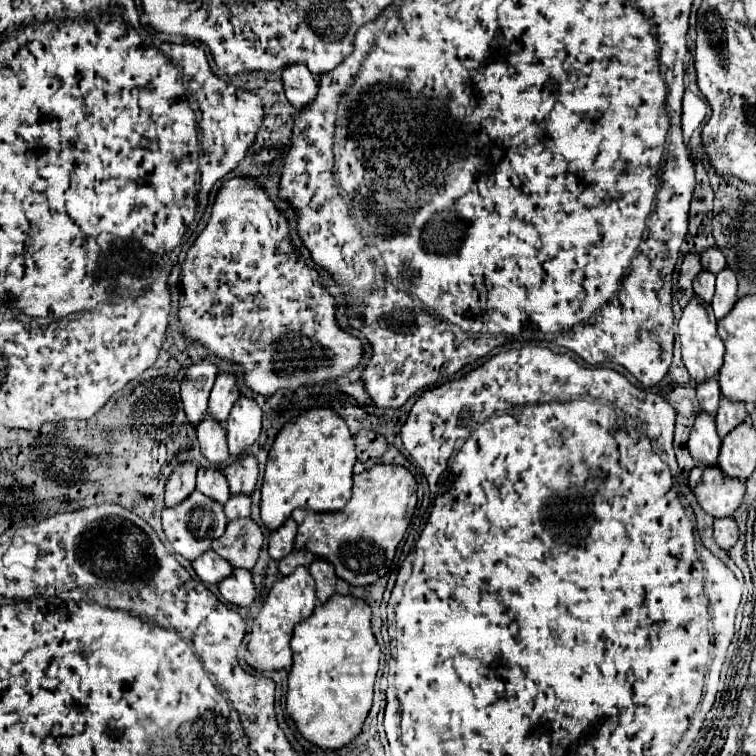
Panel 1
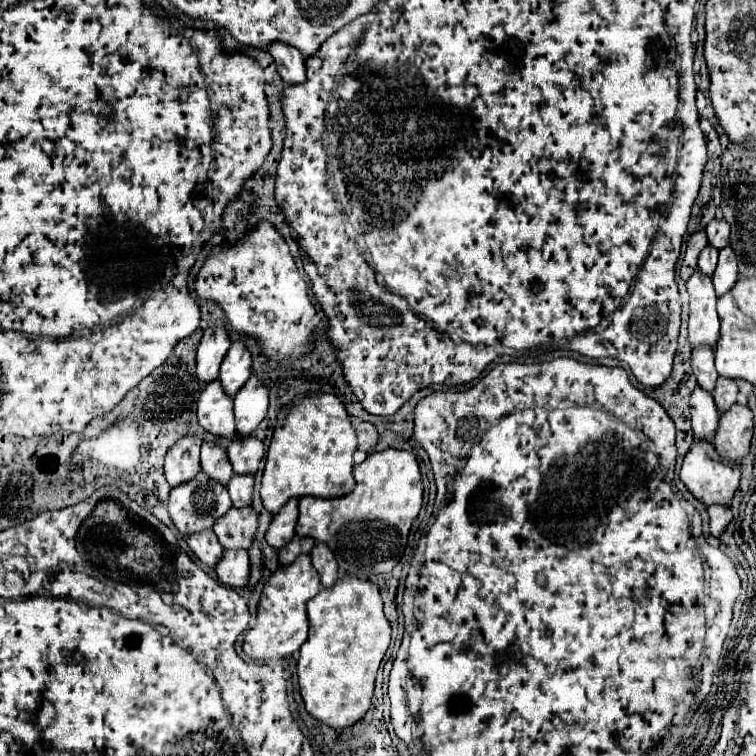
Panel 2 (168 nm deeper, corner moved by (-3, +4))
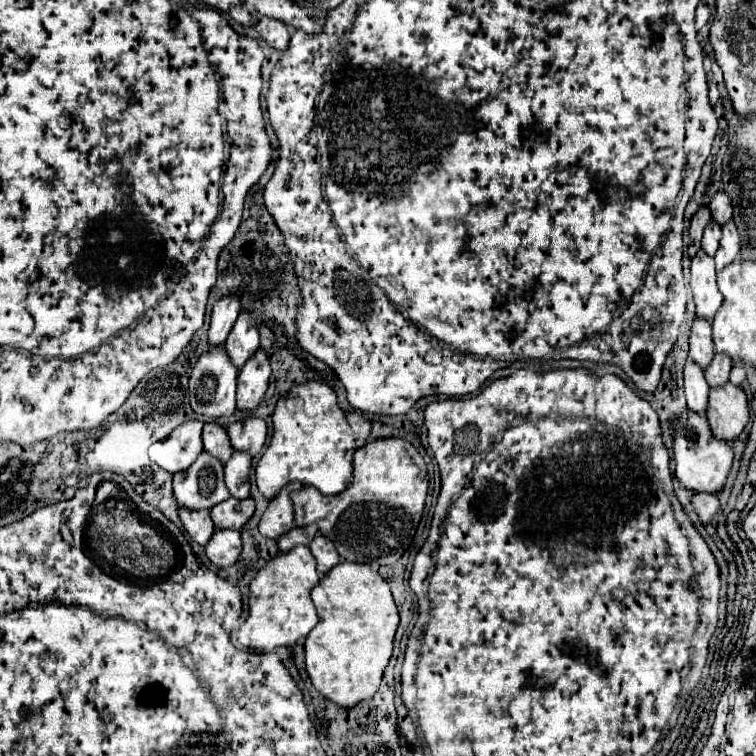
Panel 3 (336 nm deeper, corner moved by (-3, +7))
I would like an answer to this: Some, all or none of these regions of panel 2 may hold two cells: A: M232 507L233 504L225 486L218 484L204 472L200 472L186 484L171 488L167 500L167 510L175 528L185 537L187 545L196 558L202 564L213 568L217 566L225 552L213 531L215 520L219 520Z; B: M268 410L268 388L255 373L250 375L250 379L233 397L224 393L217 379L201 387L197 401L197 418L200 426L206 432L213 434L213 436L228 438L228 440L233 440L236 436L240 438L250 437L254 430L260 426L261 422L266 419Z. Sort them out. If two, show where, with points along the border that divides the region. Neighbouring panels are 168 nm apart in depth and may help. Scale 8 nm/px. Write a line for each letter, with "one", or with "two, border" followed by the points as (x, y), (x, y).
A: two, border (212, 530), (202, 530), (185, 537)
B: two, border (233, 397), (232, 411), (236, 435)

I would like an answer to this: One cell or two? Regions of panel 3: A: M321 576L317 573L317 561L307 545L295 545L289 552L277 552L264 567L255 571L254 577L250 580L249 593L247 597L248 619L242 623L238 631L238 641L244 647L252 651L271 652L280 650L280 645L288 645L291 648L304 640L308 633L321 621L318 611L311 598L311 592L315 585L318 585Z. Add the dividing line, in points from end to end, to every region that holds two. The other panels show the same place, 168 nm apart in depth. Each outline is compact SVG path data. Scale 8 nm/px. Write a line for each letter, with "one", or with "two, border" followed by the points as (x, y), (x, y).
A: one

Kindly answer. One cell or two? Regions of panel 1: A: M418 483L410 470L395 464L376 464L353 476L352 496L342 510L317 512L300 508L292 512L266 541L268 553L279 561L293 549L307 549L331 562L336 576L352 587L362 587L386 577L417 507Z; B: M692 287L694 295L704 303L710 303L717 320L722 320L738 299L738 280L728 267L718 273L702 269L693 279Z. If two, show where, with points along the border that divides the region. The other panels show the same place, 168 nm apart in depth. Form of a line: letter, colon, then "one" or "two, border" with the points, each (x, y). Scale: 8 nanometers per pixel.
A: two, border (291, 515), (297, 524), (293, 541), (294, 548)
B: two, border (716, 273), (714, 293), (711, 296), (710, 302)

